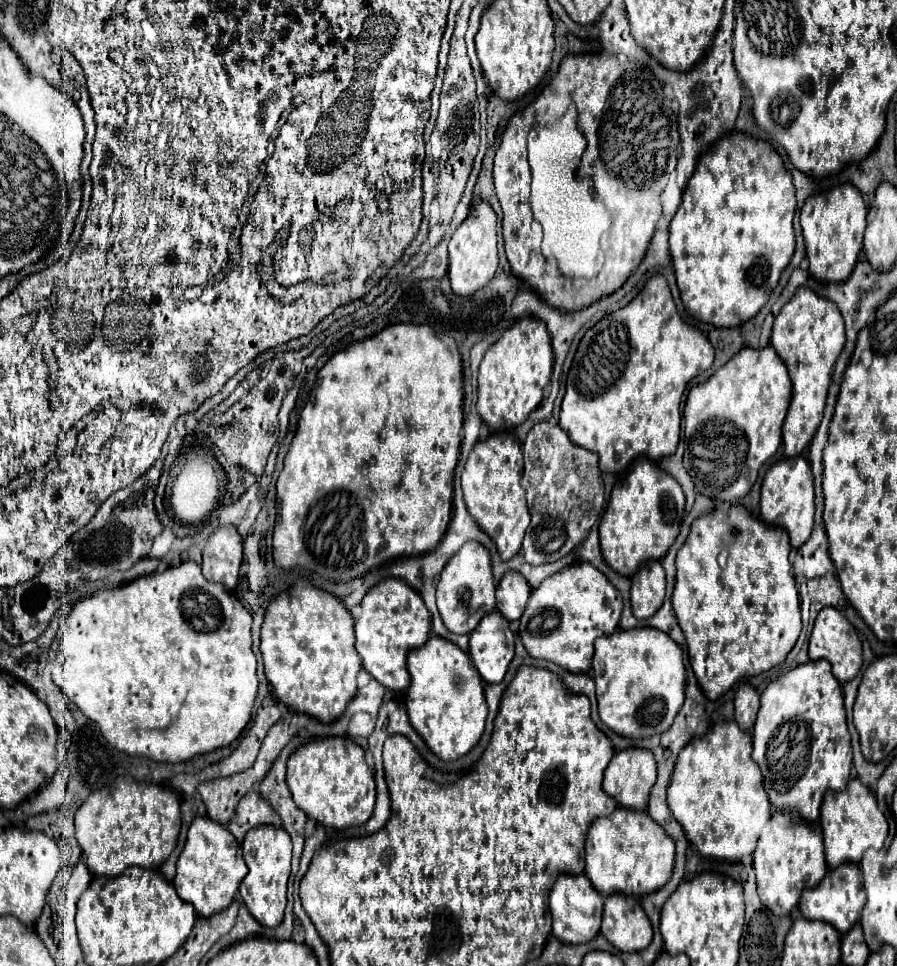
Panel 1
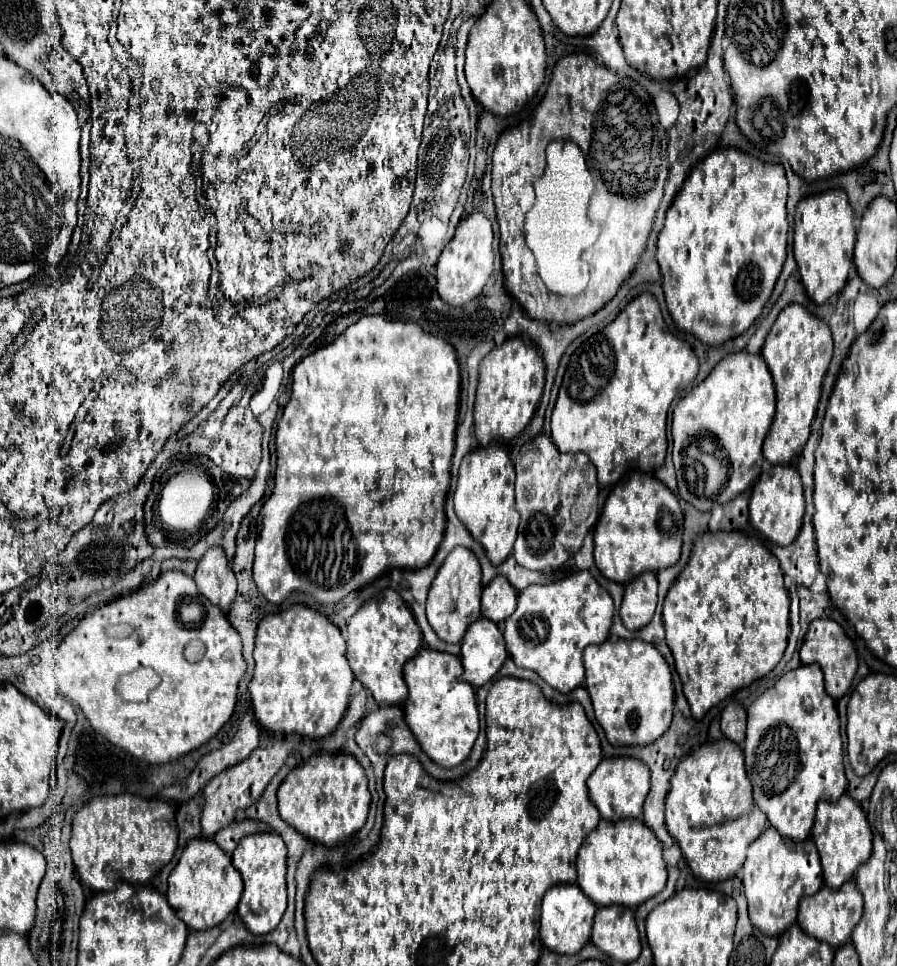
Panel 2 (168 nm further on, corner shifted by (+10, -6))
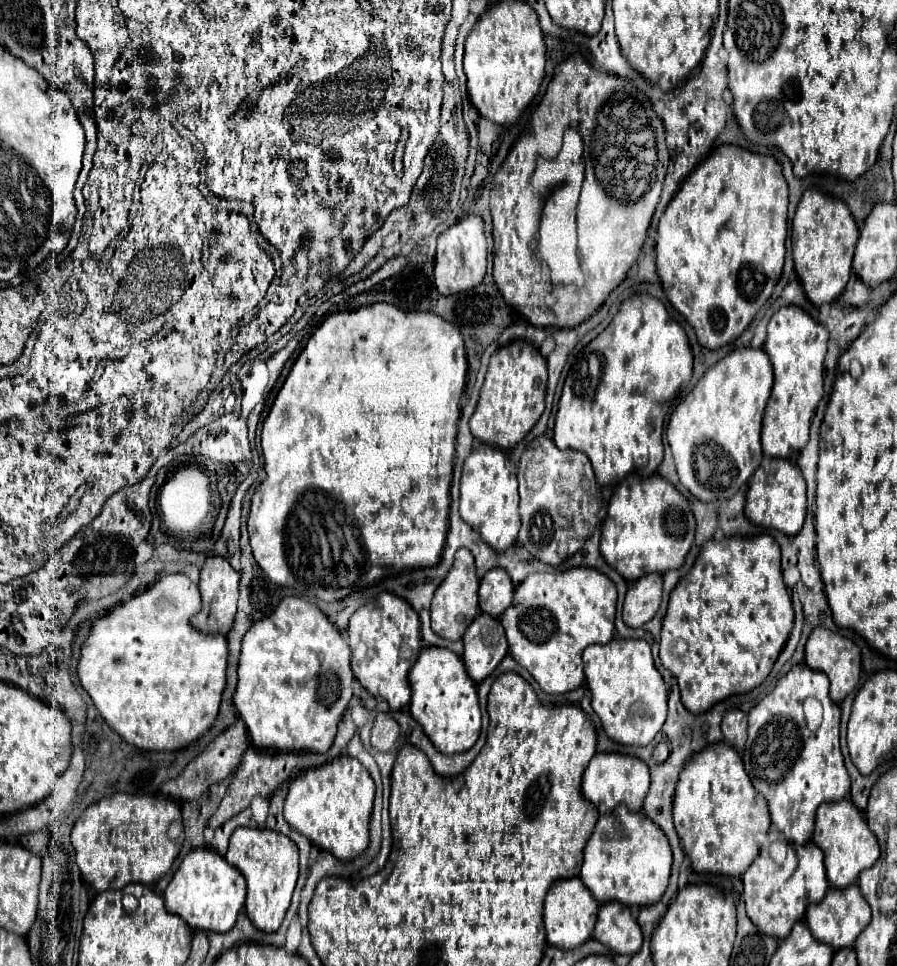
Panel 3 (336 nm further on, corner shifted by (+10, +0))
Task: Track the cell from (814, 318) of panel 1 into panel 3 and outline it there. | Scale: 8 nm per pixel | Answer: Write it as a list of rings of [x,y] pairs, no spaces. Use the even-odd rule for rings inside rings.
[[[788,305],[772,315],[768,323],[768,339],[762,347],[774,369],[774,389],[762,423],[764,455],[788,459],[798,455],[810,439],[810,421],[818,401],[822,399],[826,343],[826,327],[816,323],[804,309]]]

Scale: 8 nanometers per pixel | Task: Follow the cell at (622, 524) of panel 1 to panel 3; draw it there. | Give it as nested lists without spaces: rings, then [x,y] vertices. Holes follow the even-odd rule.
[[[628,475],[620,481],[610,499],[608,515],[602,523],[600,551],[606,563],[622,573],[624,579],[636,581],[646,573],[662,575],[670,569],[680,569],[694,543],[694,533],[696,521],[690,503],[672,483],[660,475],[650,475],[646,479]]]

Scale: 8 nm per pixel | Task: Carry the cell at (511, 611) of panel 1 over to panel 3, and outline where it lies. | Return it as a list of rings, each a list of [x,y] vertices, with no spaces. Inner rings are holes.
[[[492,569],[480,581],[478,597],[480,597],[480,611],[492,617],[500,617],[512,603],[514,585],[504,569]]]

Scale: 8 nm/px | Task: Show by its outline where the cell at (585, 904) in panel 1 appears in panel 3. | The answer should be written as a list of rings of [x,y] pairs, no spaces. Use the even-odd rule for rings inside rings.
[[[580,877],[558,879],[556,883],[552,883],[544,901],[544,925],[546,925],[548,943],[558,949],[576,949],[578,945],[588,941],[594,931],[598,907],[600,907],[598,901],[582,885]]]

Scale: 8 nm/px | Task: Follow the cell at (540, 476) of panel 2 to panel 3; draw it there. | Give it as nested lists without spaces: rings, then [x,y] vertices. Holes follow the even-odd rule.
[[[544,435],[532,439],[520,459],[518,491],[522,517],[518,541],[536,559],[548,565],[560,565],[574,555],[606,515],[588,457],[572,449],[560,451],[554,441]]]

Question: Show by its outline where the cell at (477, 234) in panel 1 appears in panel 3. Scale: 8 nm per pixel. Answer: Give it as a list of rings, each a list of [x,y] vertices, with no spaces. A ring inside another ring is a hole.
[[[468,215],[448,227],[438,237],[438,251],[434,261],[434,285],[440,295],[456,295],[482,283],[486,273],[486,235],[484,221],[478,215]]]

